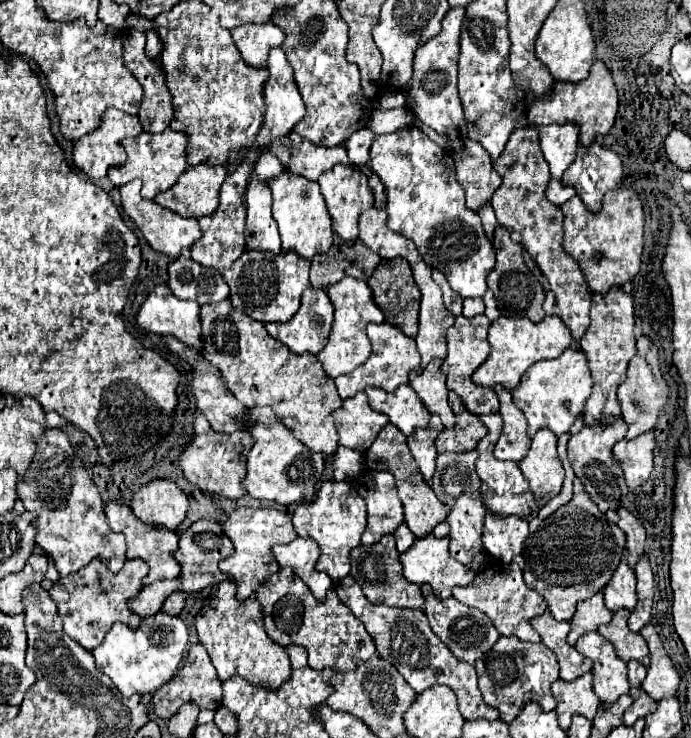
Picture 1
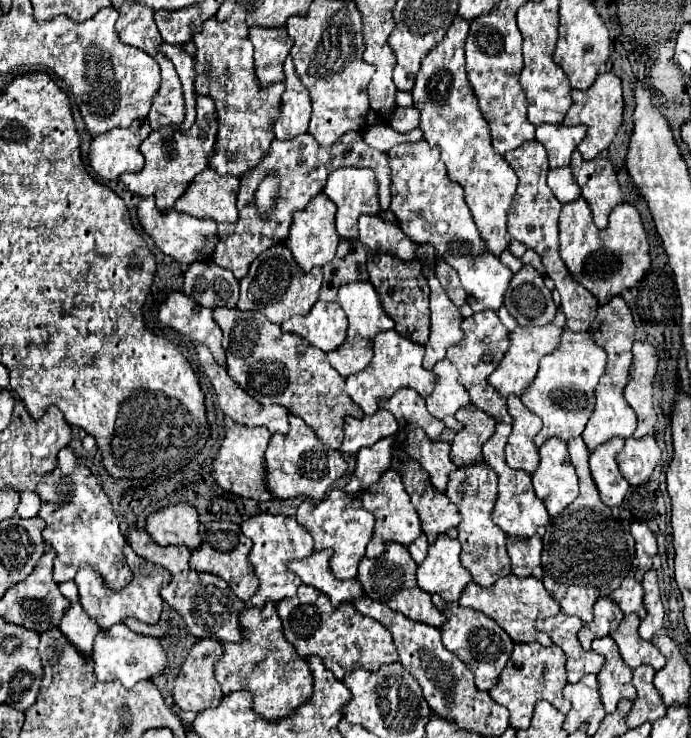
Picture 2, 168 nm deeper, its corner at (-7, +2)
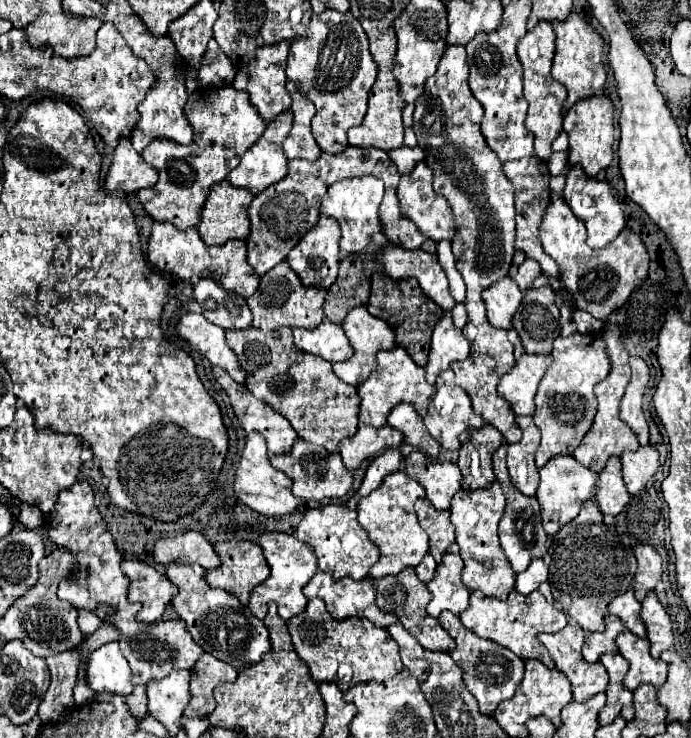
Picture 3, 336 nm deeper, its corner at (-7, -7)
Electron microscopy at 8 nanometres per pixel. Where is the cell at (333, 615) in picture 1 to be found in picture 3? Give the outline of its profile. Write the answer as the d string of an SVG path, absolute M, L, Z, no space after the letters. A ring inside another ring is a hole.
M309 599L305 611L295 619L289 619L287 627L293 637L297 655L309 667L315 683L335 681L341 691L346 692L357 683L369 683L373 679L391 679L403 669L403 663L399 659L399 647L391 639L387 629L379 629L363 619L335 621L327 613L325 603L321 603L321 599Z

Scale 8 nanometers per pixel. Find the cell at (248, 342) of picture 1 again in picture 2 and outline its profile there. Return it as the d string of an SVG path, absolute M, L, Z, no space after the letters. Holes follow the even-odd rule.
M239 308L213 310L217 326L223 330L223 348L229 376L257 402L279 404L303 418L325 446L339 450L343 442L343 422L351 414L361 418L361 408L349 398L345 378L331 368L323 350L307 344L297 334L283 334L263 314L241 312Z

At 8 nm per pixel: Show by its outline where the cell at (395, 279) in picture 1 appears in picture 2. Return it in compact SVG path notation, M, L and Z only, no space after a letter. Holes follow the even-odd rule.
M371 252L367 258L367 270L371 284L379 294L383 310L395 322L395 330L417 344L425 344L429 338L429 286L427 278L421 272L421 262L403 262L391 254Z

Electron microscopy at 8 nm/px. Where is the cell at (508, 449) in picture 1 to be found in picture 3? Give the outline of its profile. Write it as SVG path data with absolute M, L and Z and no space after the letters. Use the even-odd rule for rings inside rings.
M517 417L523 431L519 443L507 445L507 469L513 485L527 497L535 497L539 485L539 469L535 465L535 451L541 441L541 433L533 423L533 417Z

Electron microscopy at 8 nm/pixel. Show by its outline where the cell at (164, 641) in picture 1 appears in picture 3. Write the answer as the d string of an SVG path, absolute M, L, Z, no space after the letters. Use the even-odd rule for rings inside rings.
M105 643L89 655L85 665L85 683L95 693L113 691L125 697L133 691L131 669L119 651L119 643Z

